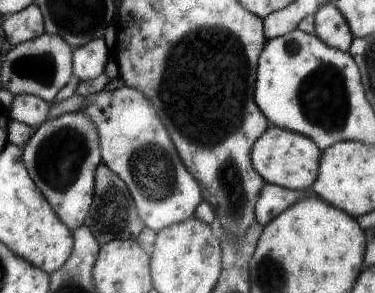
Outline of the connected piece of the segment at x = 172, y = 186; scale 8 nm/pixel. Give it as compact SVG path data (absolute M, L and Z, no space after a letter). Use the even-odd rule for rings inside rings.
M127 85L113 91L101 90L99 93L93 93L93 95L87 95L84 98L87 105L85 105L85 109L81 110L81 113L95 125L95 129L99 133L102 162L115 175L119 175L125 181L125 185L135 200L143 224L158 232L168 225L193 217L195 210L204 200L201 185L183 165L183 160L180 159L179 152L167 131L167 127L159 119L151 101L139 90Z

